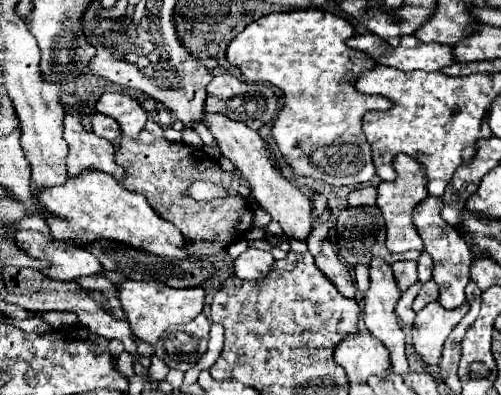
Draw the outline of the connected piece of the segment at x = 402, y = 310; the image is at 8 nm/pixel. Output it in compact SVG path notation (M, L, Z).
M416 283L412 289L408 289L408 293L402 293L400 303L396 305L396 315L402 319L404 325L412 325L412 321L414 321L412 301L414 301L414 297L418 295L418 289L420 289L420 283Z

